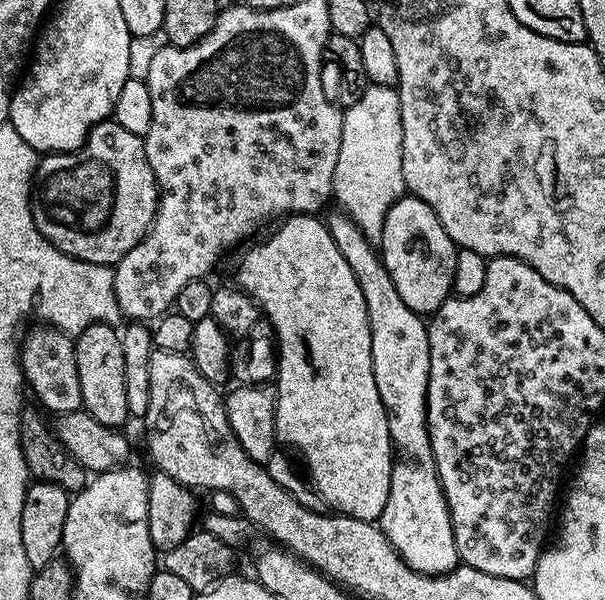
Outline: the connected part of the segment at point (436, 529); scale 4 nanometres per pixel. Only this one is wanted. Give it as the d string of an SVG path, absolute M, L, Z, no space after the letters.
M348 214L326 215L327 231L333 236L341 256L353 268L361 296L365 296L365 312L371 325L373 344L373 376L383 401L389 424L391 445L403 459L391 468L389 500L377 523L383 535L393 544L405 564L422 574L448 574L460 565L457 544L453 540L453 524L447 501L439 483L427 427L427 389L429 388L429 336L427 322L401 300L380 251L353 224Z

